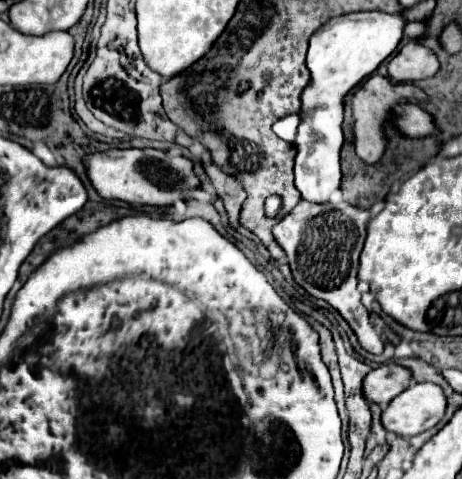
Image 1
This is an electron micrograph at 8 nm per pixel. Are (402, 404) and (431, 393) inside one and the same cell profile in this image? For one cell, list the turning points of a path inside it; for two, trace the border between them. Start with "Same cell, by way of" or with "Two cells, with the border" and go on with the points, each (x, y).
Same cell, by way of (416, 407)

